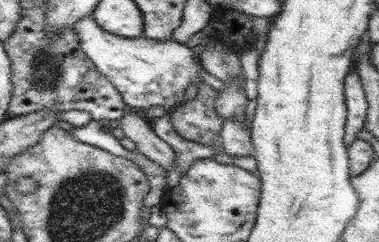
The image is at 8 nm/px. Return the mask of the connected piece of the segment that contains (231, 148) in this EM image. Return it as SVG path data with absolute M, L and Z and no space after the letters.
M224 120L218 139L230 157L246 157L253 151L251 131L246 121Z

